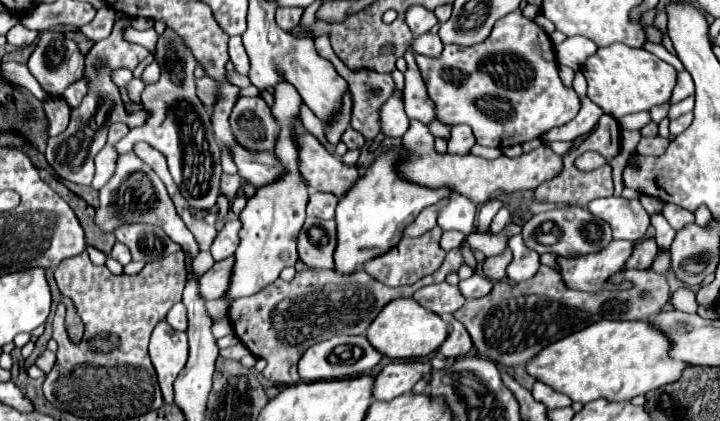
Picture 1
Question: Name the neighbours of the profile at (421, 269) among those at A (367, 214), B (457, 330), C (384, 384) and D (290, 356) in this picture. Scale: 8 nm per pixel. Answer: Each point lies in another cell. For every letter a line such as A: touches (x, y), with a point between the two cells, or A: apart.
A: touches (385, 253)
B: apart
C: apart
D: touches (406, 284)

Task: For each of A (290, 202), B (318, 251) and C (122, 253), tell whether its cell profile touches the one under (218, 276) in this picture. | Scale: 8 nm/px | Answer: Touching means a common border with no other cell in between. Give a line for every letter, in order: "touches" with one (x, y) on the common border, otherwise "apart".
A: touches (228, 283)
B: apart
C: apart

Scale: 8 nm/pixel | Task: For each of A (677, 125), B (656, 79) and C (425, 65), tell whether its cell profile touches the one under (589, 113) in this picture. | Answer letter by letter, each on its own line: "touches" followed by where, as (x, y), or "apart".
A: apart
B: touches (588, 95)
C: touches (571, 119)

